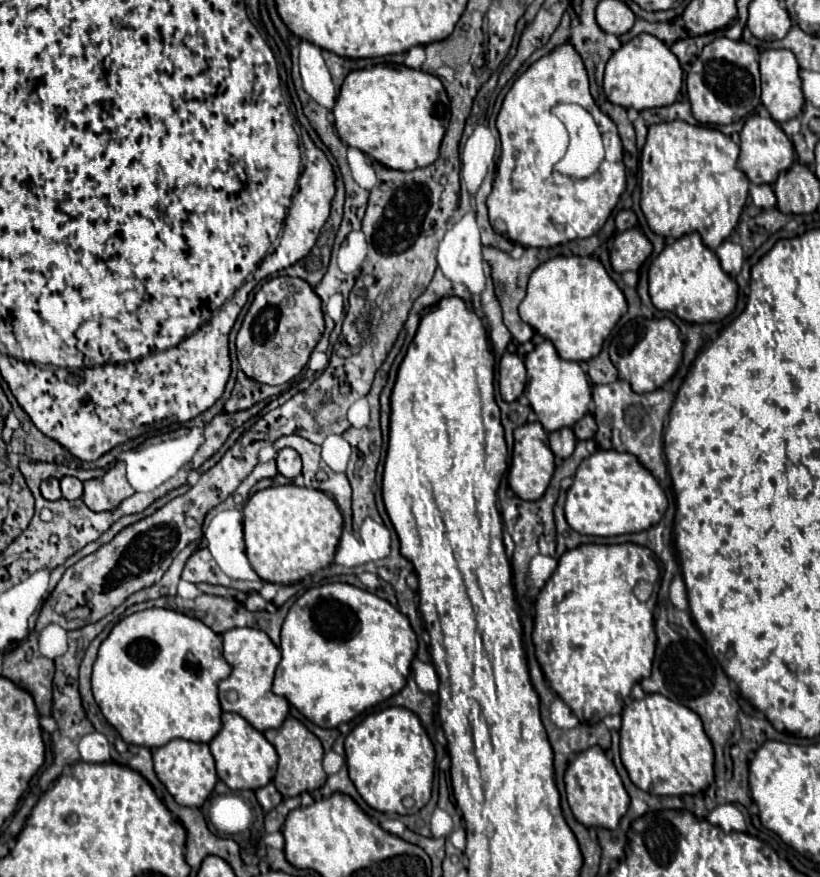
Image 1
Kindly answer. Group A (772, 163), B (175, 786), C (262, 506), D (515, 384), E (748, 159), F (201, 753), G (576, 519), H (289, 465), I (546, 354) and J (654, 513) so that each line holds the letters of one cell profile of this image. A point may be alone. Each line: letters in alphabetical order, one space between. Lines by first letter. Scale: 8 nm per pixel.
A E
B F
C
D
G J
H
I

